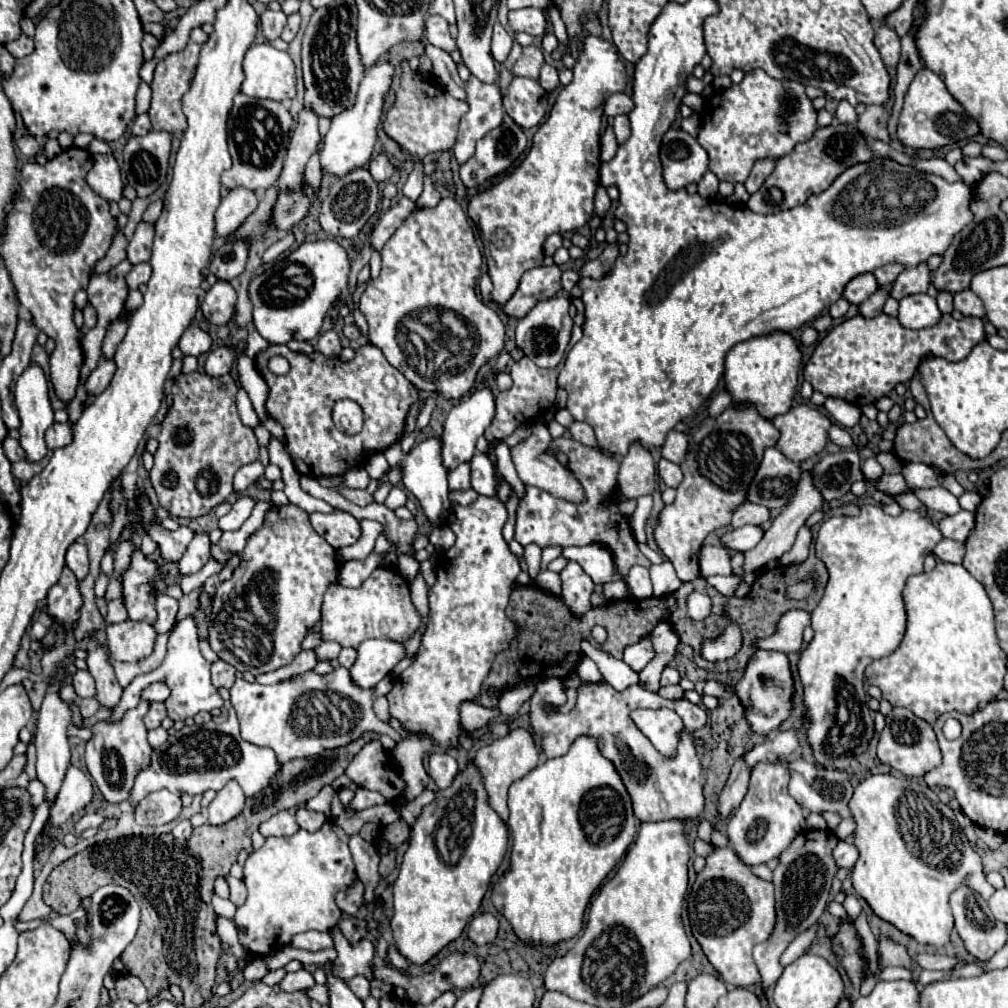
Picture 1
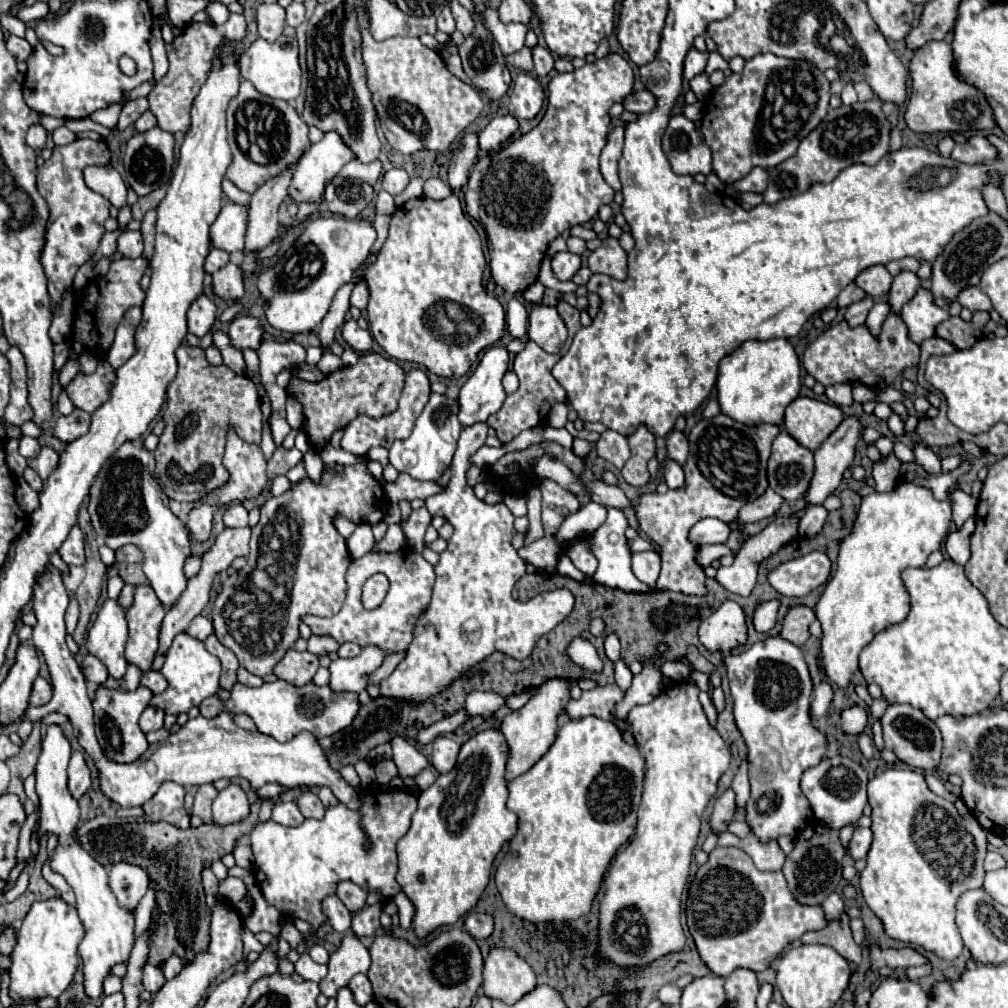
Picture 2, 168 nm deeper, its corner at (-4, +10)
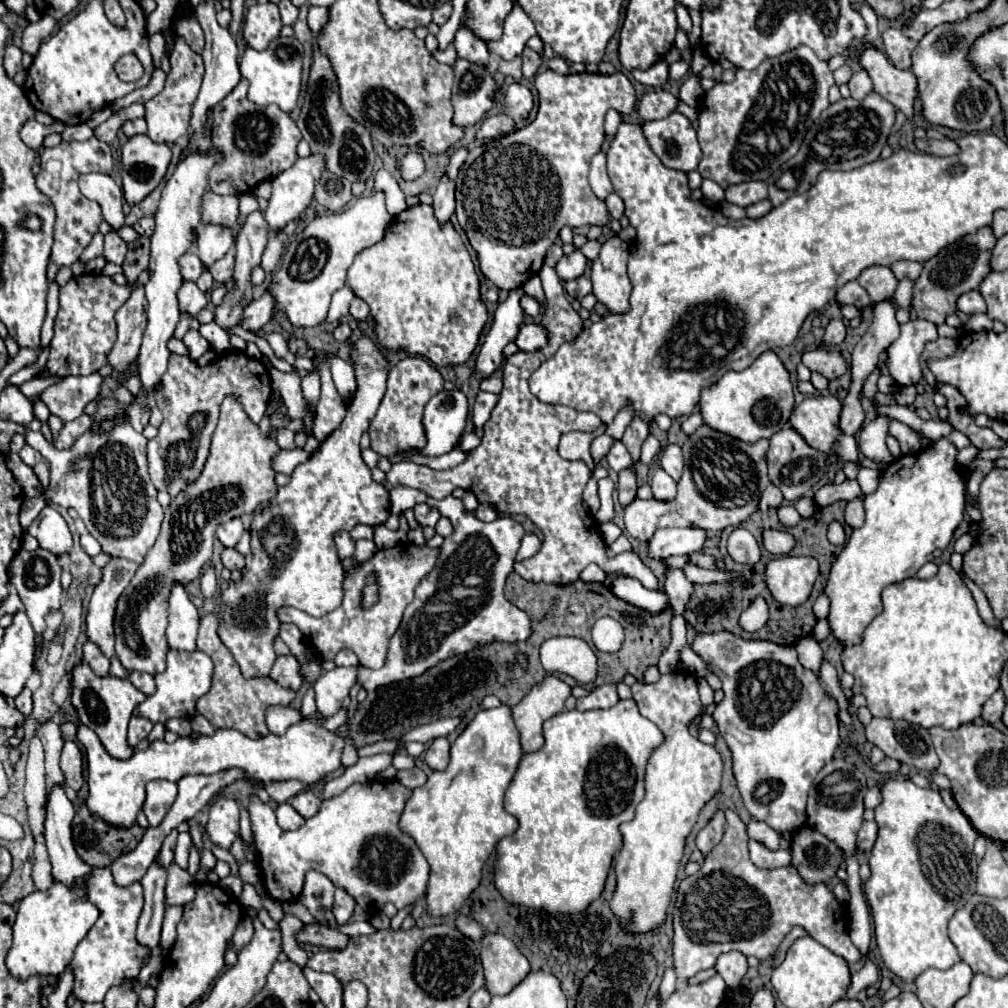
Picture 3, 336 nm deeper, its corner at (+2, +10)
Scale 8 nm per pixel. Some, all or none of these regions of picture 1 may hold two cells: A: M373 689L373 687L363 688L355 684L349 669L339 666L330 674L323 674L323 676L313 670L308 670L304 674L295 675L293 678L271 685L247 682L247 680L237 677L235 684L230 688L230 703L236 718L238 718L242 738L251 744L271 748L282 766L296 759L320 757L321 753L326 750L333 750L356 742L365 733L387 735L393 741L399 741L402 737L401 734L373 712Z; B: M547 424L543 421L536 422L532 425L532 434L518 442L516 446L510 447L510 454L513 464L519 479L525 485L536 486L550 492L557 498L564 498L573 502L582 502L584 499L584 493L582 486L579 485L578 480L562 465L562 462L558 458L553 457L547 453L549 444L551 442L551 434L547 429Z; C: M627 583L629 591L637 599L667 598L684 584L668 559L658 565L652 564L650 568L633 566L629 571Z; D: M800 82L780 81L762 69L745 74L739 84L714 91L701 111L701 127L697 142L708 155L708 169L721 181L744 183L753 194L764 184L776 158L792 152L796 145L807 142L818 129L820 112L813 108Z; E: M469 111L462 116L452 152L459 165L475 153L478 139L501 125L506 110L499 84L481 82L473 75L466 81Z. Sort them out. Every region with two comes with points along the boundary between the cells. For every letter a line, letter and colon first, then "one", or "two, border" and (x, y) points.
A: one
B: one
C: two, border (648, 568), (651, 582), (652, 596)
D: two, border (775, 159), (769, 156), (760, 157), (752, 165), (744, 182)
E: one

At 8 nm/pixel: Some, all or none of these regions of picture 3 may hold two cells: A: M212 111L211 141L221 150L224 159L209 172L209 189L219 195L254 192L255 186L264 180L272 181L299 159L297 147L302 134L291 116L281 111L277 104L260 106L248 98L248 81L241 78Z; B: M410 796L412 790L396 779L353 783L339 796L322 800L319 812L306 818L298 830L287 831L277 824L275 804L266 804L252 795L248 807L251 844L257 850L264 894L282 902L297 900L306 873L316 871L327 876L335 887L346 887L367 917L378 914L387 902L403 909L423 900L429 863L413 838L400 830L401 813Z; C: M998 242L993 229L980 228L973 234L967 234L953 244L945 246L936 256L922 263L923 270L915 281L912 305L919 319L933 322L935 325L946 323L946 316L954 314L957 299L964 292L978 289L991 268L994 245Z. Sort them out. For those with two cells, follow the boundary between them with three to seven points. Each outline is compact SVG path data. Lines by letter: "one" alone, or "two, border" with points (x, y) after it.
A: one
B: one
C: one

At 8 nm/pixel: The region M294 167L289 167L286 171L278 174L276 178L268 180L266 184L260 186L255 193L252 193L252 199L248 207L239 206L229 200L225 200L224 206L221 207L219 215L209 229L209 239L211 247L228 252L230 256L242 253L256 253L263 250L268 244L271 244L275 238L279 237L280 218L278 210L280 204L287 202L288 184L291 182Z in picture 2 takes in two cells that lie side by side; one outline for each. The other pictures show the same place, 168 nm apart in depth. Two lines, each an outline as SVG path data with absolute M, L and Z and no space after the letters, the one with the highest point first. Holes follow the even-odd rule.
M289 167L252 193L242 253L250 254L263 250L279 237L281 224L278 210L280 204L289 200L288 184L291 182L293 170L294 167Z
M225 200L219 215L209 229L211 247L228 252L230 256L242 254L247 231L248 207Z

